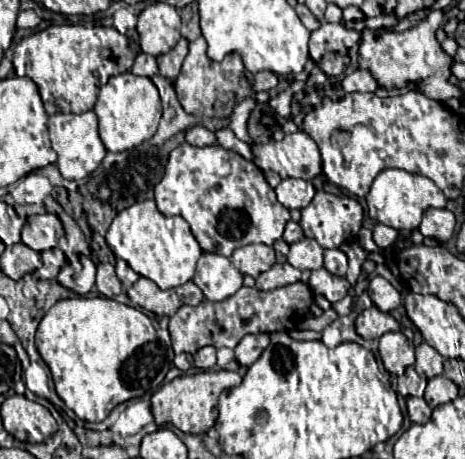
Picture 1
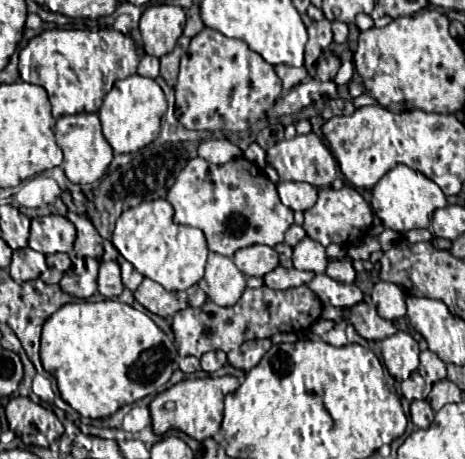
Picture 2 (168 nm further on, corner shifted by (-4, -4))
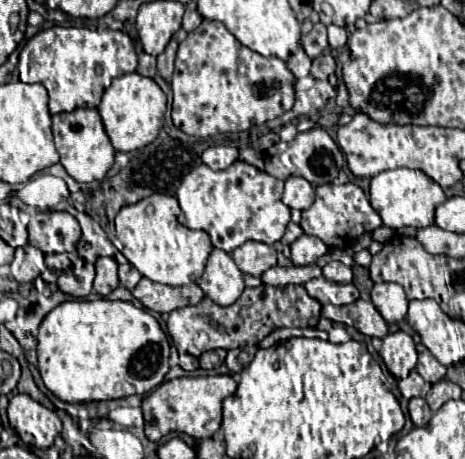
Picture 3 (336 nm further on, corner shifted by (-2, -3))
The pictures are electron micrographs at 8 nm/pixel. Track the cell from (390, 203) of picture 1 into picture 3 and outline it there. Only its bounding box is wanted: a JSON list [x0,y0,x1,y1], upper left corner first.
[370,168,446,230]

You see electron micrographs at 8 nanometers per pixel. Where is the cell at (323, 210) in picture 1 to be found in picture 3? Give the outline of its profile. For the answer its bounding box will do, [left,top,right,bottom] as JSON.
[300,182,382,248]

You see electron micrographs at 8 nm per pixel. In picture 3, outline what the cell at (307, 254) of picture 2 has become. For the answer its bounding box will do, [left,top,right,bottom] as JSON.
[290,234,328,266]

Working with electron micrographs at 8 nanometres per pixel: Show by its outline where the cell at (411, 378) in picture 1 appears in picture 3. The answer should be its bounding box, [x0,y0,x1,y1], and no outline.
[398,370,428,400]

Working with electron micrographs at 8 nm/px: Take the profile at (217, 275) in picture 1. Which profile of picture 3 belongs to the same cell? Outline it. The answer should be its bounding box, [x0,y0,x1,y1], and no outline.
[198,248,244,306]

